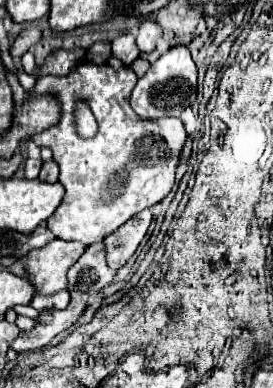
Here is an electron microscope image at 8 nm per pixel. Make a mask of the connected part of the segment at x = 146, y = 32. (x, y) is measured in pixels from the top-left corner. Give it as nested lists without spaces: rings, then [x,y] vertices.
[[[145,20],[141,22],[139,26],[139,32],[137,32],[137,46],[141,52],[153,52],[155,46],[157,46],[157,40],[161,38],[161,26],[153,20]]]

